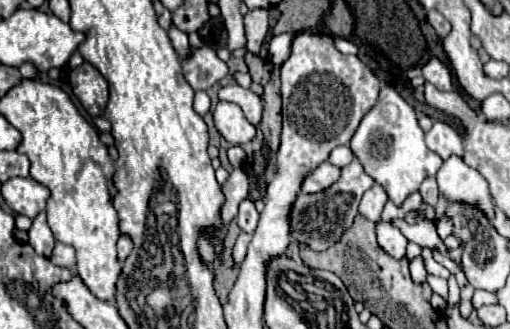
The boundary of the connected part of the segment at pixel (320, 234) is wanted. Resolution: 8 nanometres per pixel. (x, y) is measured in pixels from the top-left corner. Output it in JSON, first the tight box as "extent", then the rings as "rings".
{"extent":[292,158,374,252],"rings":[[[354,158],[348,166],[340,170],[340,180],[318,194],[304,194],[298,192],[296,204],[292,204],[292,242],[304,244],[314,252],[322,252],[332,244],[340,242],[340,236],[352,226],[352,220],[358,216],[358,202],[362,194],[374,186],[374,180],[364,174],[362,164]]]}

